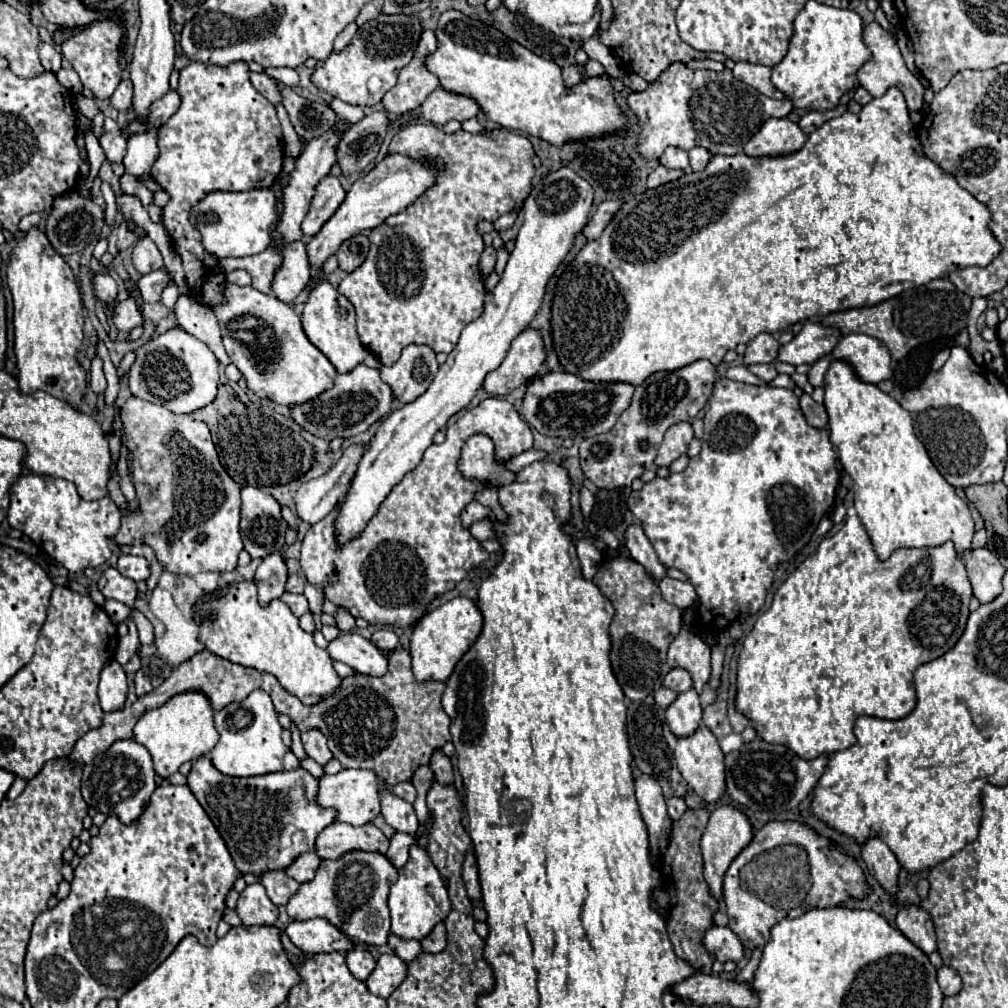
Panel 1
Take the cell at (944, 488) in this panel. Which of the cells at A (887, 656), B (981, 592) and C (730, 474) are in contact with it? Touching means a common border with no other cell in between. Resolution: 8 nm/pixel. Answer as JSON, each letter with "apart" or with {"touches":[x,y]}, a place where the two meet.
{"A":{"touches":[901,548]},"B":{"touches":[965,552]},"C":{"touches":[832,443]}}

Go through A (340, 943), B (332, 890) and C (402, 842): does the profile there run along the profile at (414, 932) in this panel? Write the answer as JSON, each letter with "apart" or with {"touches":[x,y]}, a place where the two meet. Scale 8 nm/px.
{"A":"apart","B":{"touches":[387,901]},"C":{"touches":[409,855]}}

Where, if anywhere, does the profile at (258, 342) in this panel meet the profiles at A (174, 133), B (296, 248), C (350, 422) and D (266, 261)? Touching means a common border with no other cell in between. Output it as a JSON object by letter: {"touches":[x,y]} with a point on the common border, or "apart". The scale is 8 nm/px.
{"A":{"touches":[220,294]},"B":{"touches":[280,299]},"C":{"touches":[318,395]},"D":{"touches":[260,290]}}

